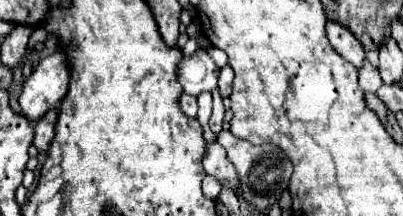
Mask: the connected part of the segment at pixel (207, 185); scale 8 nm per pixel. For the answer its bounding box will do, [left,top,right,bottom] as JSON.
[203,176,221,200]

